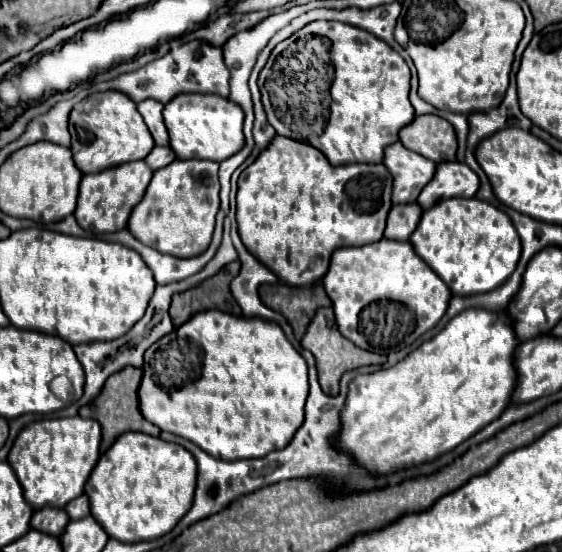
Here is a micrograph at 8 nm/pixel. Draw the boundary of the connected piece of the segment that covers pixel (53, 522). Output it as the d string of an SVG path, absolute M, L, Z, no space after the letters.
M42 508L42 510L34 510L30 526L38 532L44 532L50 536L60 536L68 522L70 522L70 518L66 516L66 512L62 508Z

